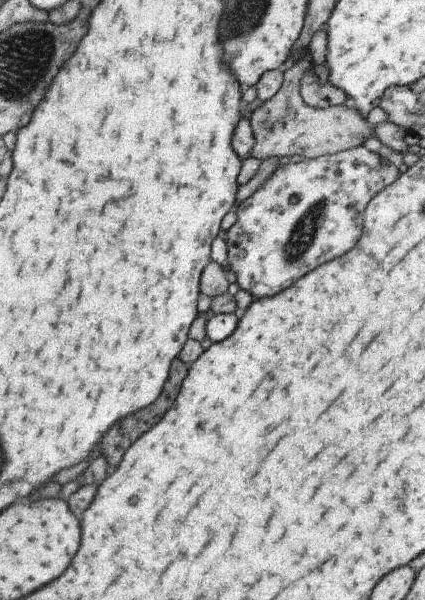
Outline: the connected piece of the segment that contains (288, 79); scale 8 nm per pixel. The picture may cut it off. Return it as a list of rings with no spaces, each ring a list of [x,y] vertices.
[[[304,50],[290,68],[283,70],[283,81],[276,94],[268,100],[253,104],[247,112],[252,136],[255,138],[250,157],[265,160],[272,156],[279,159],[296,154],[315,159],[359,147],[368,137],[374,136],[374,126],[371,129],[366,118],[359,115],[349,103],[323,109],[313,109],[305,105],[299,93],[299,82],[310,64],[311,55]]]

